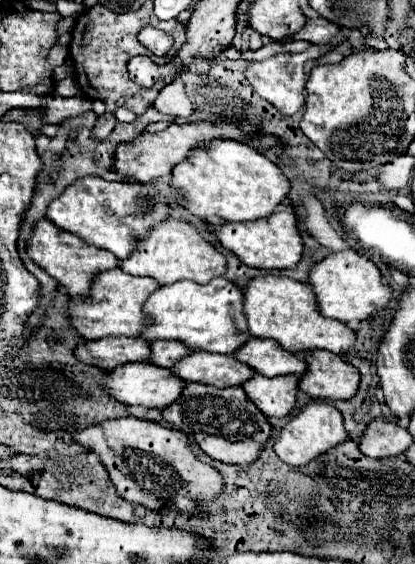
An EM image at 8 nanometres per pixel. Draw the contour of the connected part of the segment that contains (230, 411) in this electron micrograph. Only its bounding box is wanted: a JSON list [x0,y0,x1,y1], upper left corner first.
[163,383,271,465]

